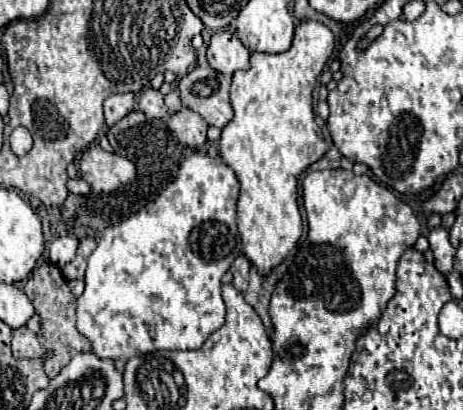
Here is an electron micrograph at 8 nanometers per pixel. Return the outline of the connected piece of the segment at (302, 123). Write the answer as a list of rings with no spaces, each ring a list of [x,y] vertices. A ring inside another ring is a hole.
[[[305,21],[297,25],[289,51],[277,55],[253,53],[251,69],[233,75],[231,107],[235,117],[223,127],[219,151],[241,181],[237,225],[243,255],[257,267],[259,275],[269,275],[281,265],[301,237],[297,181],[327,151],[325,141],[315,131],[311,91],[331,51],[333,33],[323,23]]]

